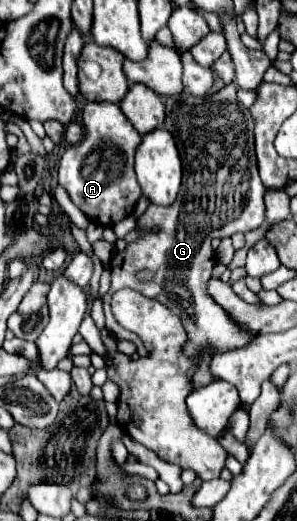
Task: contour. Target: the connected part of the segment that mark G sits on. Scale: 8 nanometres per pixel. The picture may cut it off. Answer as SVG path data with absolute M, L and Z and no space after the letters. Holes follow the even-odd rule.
M225 84L219 92L203 96L203 98L193 98L191 94L179 96L179 98L167 98L163 100L167 106L167 118L165 118L165 128L171 132L175 138L175 144L179 148L181 160L183 160L183 184L179 190L179 196L171 208L155 208L149 206L145 214L139 218L139 224L149 230L151 226L157 226L159 232L145 232L137 242L131 242L121 254L113 256L111 260L111 288L103 296L103 308L105 308L105 328L117 338L117 340L129 340L137 346L137 354L145 356L143 342L129 330L121 328L111 314L109 302L111 296L121 290L121 288L131 288L147 298L155 298L161 304L165 304L169 310L179 314L183 320L183 326L189 334L189 344L187 352L195 352L197 346L201 344L211 344L217 352L227 352L231 348L241 348L243 344L249 344L251 334L243 330L239 324L231 322L231 318L223 312L219 304L209 296L207 292L207 282L211 278L211 270L215 266L215 252L211 248L213 238L225 238L233 236L239 230L255 230L263 224L265 220L265 204L263 204L263 194L267 188L259 180L257 172L257 158L255 158L255 142L253 142L253 130L255 130L255 120L245 108L239 98L237 98L237 84ZM141 270L149 270L153 274L151 280L143 282L137 278Z

